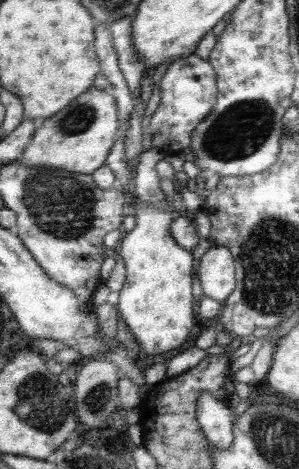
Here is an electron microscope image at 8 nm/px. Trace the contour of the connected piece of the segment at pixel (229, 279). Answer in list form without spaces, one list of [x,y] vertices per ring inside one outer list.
[[[212,245],[200,257],[198,279],[206,297],[224,303],[236,285],[235,263],[230,251]]]

